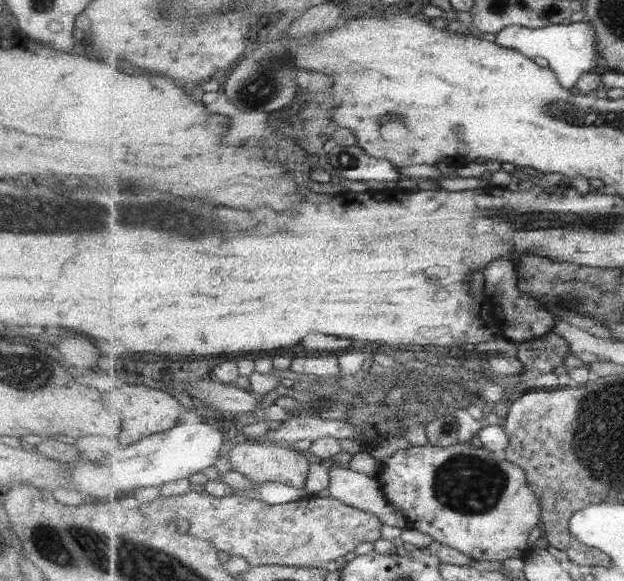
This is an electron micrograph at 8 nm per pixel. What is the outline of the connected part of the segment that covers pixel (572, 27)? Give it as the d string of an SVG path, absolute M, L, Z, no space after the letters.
M587 19L586 21L570 23L570 25L554 24L538 29L509 25L496 34L495 42L502 47L524 53L530 59L546 57L550 61L550 69L556 71L556 77L568 89L577 87L577 83L584 76L584 73L590 73L594 67L602 64L599 37L596 28Z

